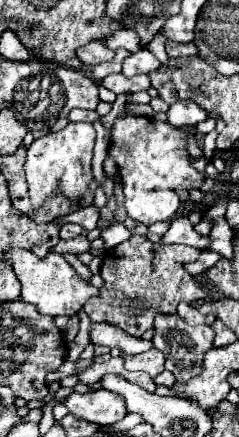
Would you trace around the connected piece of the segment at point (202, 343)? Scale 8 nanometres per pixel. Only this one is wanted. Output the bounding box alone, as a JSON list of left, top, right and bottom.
[152,315,214,381]

